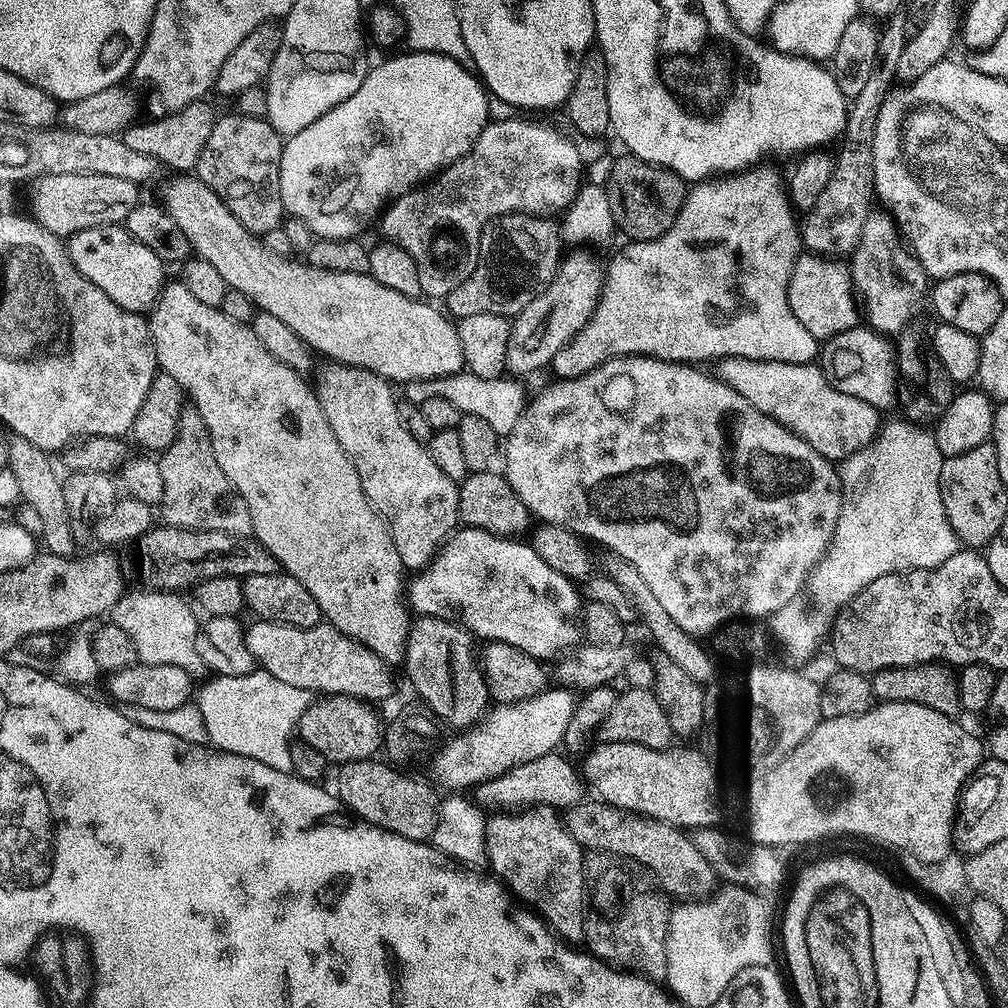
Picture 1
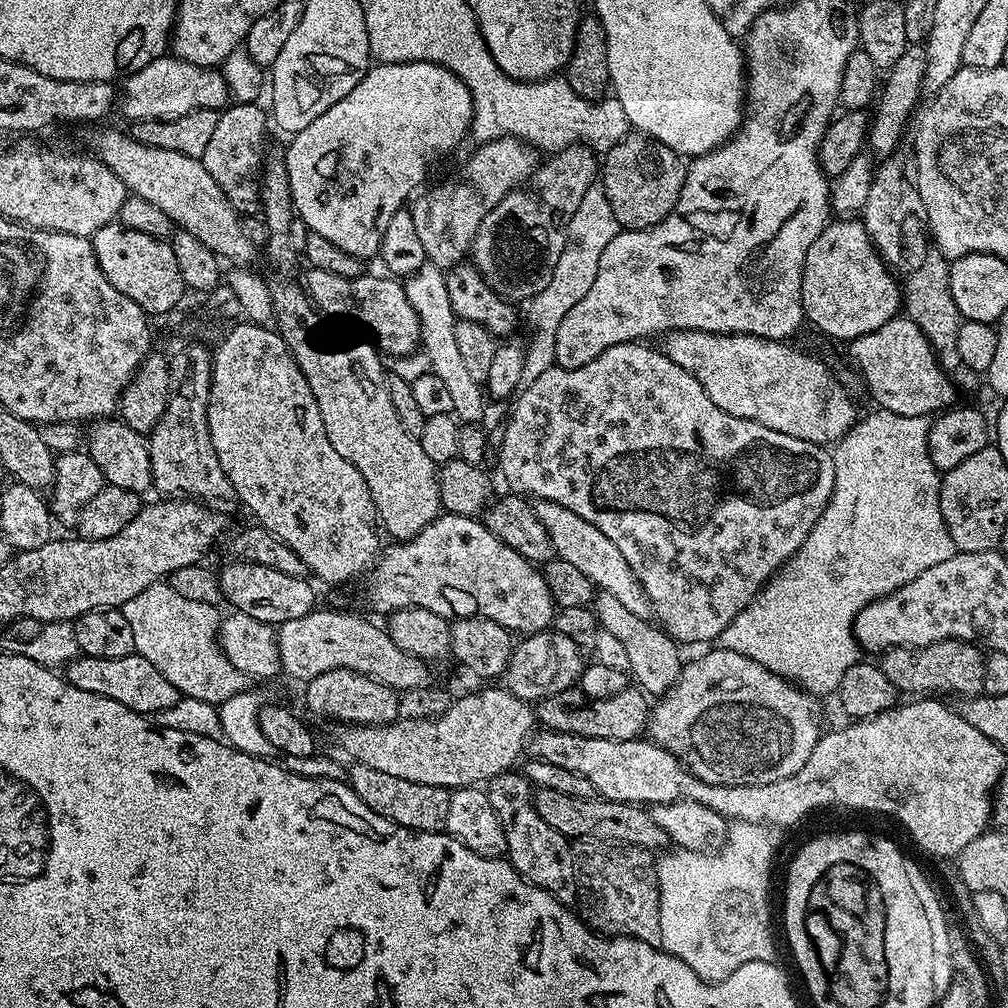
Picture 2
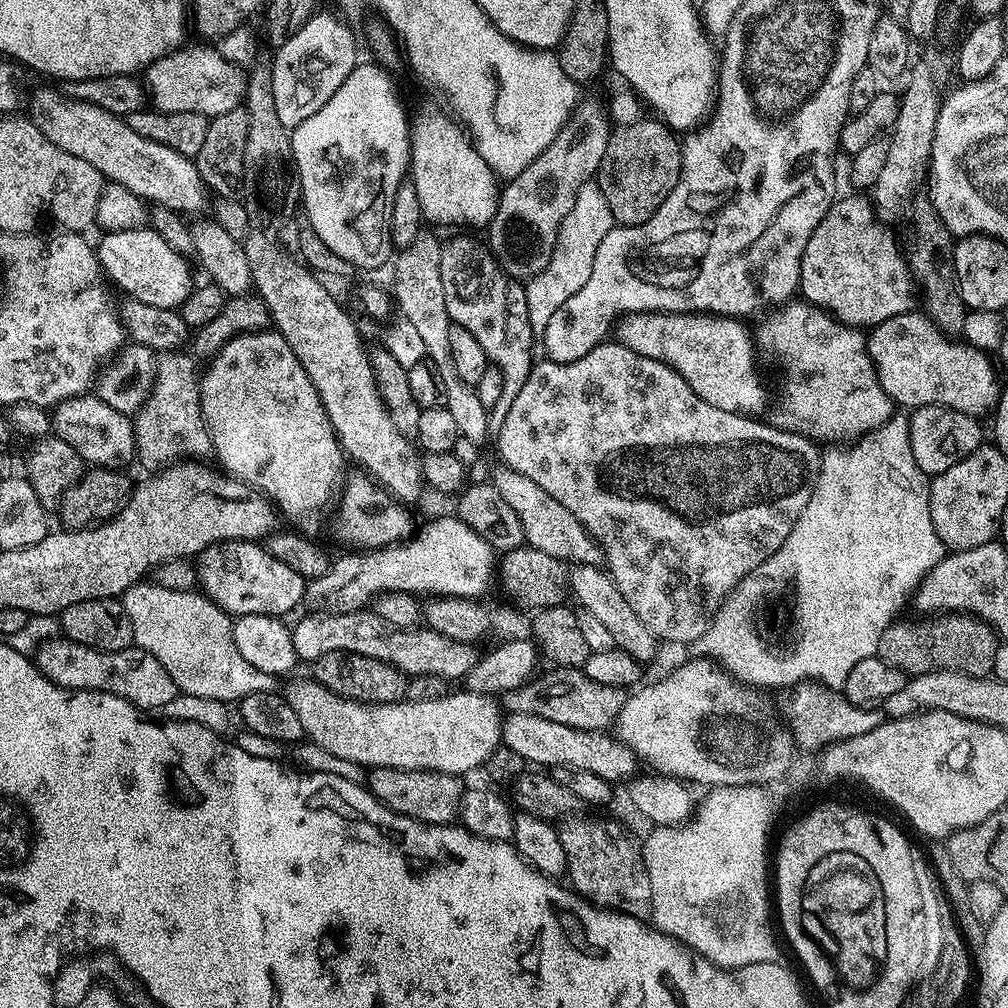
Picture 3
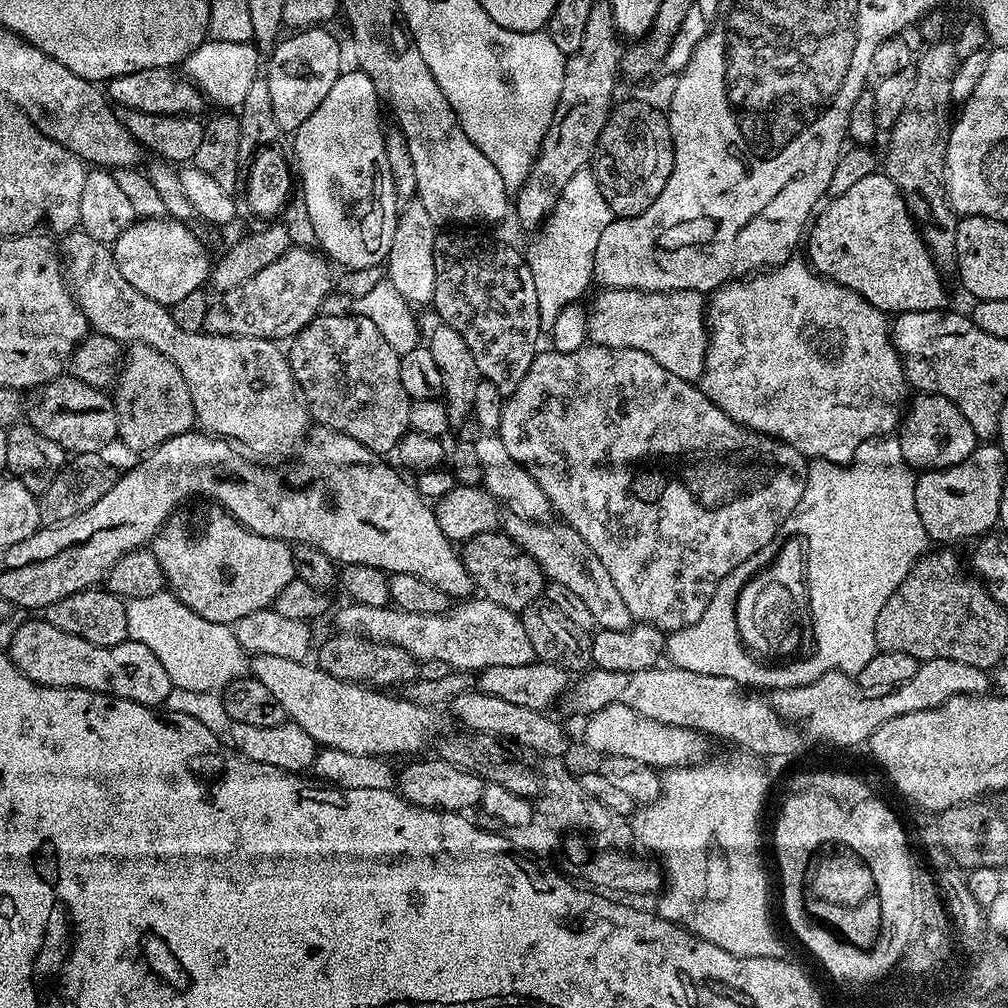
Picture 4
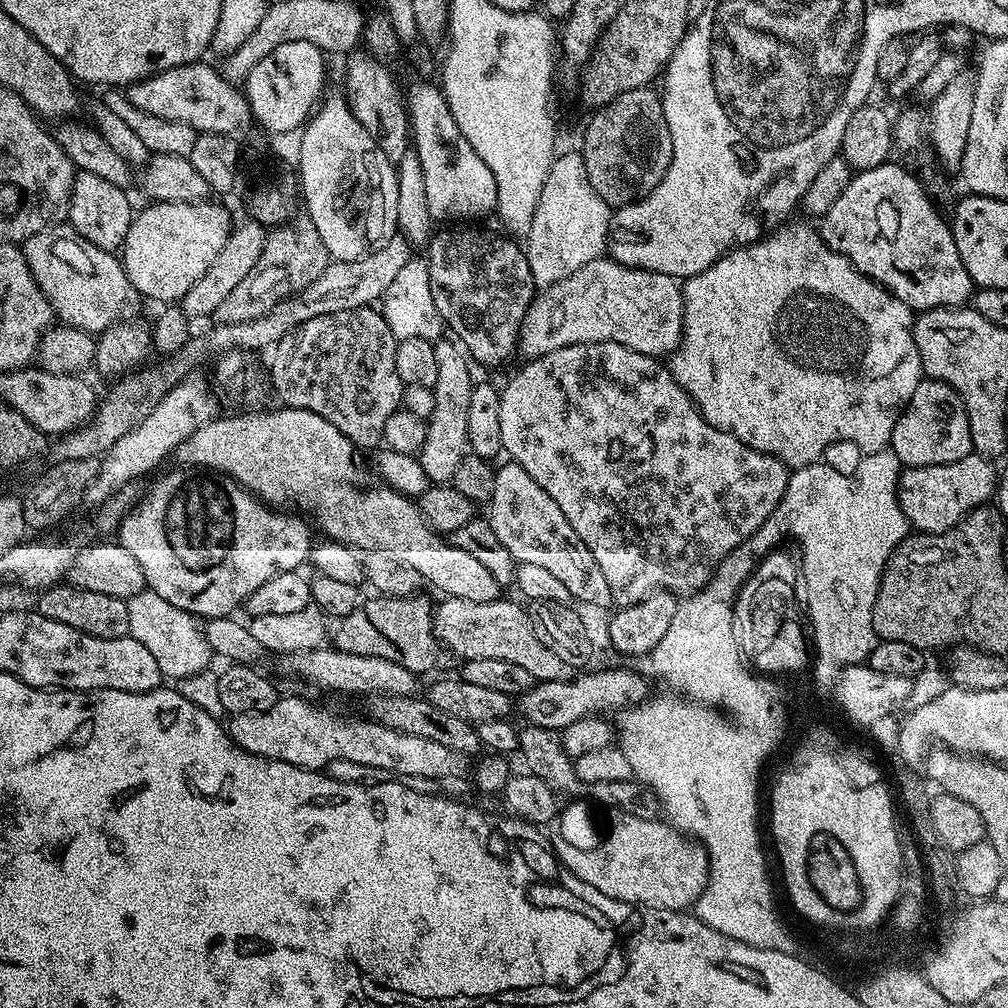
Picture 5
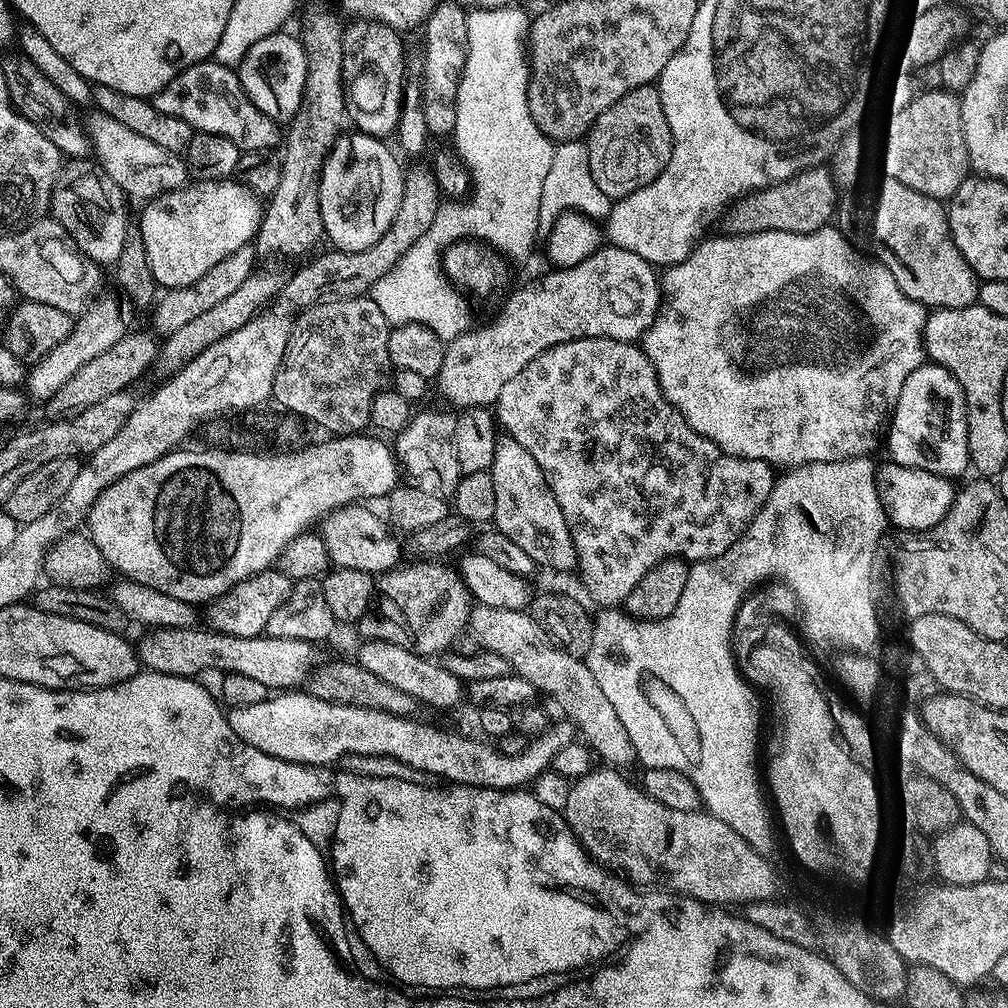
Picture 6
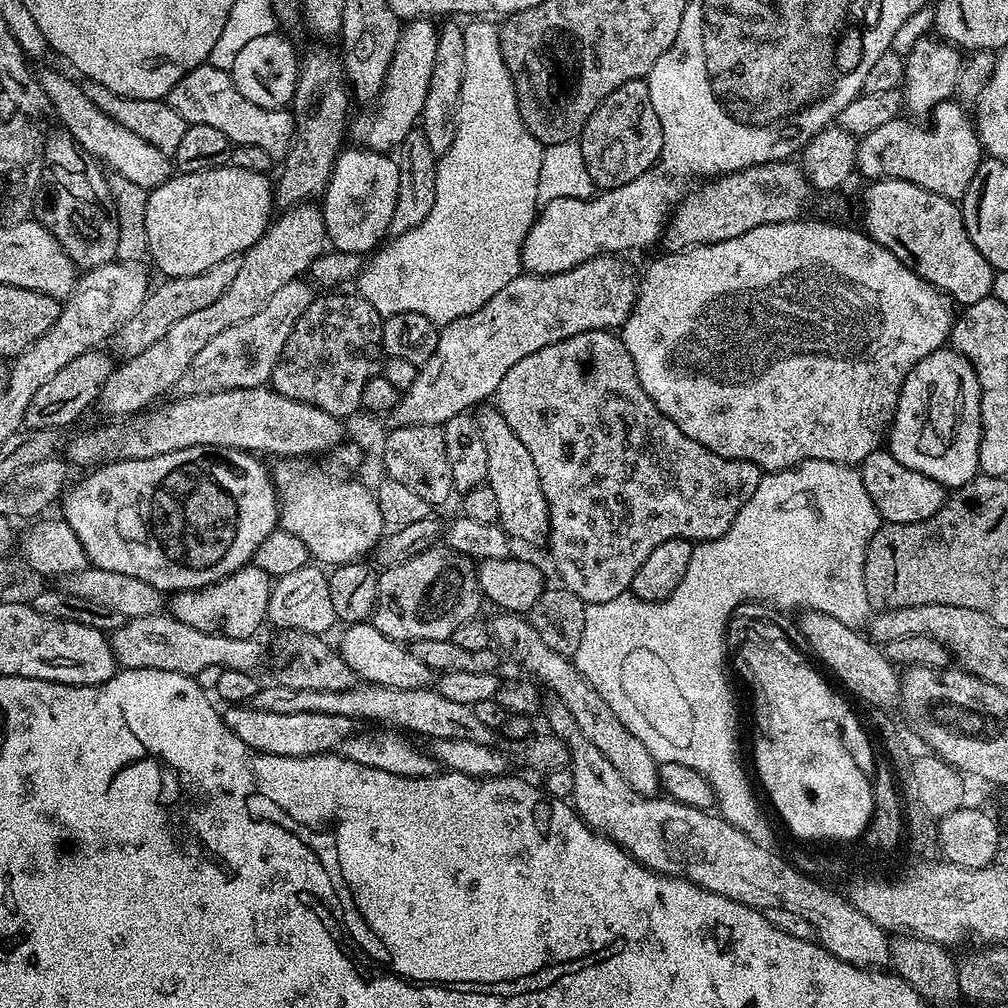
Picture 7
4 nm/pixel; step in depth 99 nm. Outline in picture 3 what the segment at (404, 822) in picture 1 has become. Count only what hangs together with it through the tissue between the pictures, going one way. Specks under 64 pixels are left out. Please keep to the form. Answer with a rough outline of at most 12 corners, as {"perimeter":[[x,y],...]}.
{"perimeter":[[373,768],[366,787],[423,824],[460,815],[465,781],[445,772]]}

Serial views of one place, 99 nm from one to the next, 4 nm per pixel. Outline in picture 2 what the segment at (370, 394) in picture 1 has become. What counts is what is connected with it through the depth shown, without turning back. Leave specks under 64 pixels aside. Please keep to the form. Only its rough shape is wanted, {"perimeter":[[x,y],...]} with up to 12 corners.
{"perimeter":[[271,278],[275,331],[399,542],[441,515],[438,466],[398,422],[381,353],[335,344]]}

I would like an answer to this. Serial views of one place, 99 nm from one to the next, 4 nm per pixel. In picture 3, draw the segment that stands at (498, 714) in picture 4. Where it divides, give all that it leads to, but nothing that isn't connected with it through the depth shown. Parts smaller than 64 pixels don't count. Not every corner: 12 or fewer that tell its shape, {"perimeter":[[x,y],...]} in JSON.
{"perimeter":[[510,712],[503,747],[544,770],[627,781],[635,753],[607,731]]}

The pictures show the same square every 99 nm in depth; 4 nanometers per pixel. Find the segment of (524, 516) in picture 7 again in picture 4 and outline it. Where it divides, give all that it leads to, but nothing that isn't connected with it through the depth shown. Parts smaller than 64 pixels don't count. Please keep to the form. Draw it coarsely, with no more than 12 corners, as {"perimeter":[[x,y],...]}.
{"perimeter":[[508,514],[502,528],[597,629],[634,621],[598,554],[568,524]]}

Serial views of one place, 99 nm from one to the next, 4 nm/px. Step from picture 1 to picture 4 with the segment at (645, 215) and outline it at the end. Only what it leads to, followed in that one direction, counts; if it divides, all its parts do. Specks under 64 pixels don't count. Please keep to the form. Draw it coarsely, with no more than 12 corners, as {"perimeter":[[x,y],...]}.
{"perimeter":[[608,115],[590,167],[613,217],[637,216],[674,170],[667,115]]}

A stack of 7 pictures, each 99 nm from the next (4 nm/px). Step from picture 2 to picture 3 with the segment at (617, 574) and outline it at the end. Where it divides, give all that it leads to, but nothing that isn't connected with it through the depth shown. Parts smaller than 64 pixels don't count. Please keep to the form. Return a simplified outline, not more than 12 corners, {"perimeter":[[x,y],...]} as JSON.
{"perimeter":[[507,466],[490,482],[527,547],[574,566],[600,545],[538,482]]}

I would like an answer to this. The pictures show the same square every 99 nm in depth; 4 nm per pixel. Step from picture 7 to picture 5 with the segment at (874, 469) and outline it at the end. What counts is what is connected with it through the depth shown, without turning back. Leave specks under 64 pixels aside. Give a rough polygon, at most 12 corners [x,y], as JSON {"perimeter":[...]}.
{"perimeter":[[987,456],[905,467],[896,484],[917,533],[953,528],[996,495]]}

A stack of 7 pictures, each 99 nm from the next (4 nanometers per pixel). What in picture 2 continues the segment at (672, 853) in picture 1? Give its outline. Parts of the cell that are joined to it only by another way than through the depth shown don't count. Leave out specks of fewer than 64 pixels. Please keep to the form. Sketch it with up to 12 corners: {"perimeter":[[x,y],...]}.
{"perimeter":[[536,788],[538,818],[576,840],[661,844],[647,807]]}

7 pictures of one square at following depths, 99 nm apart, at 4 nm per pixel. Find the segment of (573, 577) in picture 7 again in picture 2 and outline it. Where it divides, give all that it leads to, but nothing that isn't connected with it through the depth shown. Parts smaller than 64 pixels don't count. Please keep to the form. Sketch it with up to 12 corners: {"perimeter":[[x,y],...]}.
{"perimeter":[[644,342],[523,386],[498,469],[722,630],[834,490]]}

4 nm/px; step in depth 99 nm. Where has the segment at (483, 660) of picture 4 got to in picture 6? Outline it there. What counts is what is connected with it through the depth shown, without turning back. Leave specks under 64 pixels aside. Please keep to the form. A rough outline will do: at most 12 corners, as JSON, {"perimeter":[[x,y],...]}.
{"perimeter":[[481,604],[466,632],[553,696],[601,761],[633,759],[614,705],[581,657],[527,611]]}

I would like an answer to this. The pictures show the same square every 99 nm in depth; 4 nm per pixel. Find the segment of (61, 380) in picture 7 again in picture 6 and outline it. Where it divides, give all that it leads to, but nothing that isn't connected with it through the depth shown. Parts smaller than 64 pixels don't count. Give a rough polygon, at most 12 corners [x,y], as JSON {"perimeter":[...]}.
{"perimeter":[[125,331],[46,407],[71,414],[131,384],[161,355],[157,333]]}

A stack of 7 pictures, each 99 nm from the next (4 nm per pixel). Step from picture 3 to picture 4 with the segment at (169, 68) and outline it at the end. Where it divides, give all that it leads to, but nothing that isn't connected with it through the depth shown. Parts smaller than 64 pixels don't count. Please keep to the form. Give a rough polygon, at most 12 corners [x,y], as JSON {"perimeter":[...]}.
{"perimeter":[[252,42],[204,43],[182,72],[209,105],[236,110],[261,79]]}

